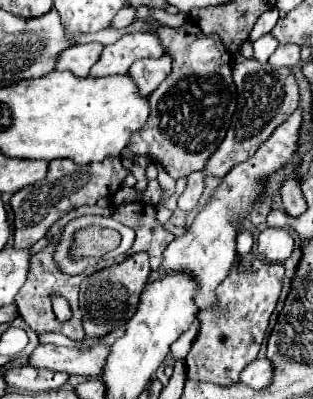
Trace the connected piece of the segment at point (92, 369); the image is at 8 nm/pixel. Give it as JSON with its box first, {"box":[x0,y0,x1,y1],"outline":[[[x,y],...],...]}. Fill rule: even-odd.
{"box":[29,345,109,377],"outline":[[[37,345],[35,351],[29,355],[31,367],[45,367],[51,371],[65,371],[69,375],[85,375],[95,377],[105,365],[109,355],[109,347],[95,345],[89,351],[77,351],[57,345]]]}

